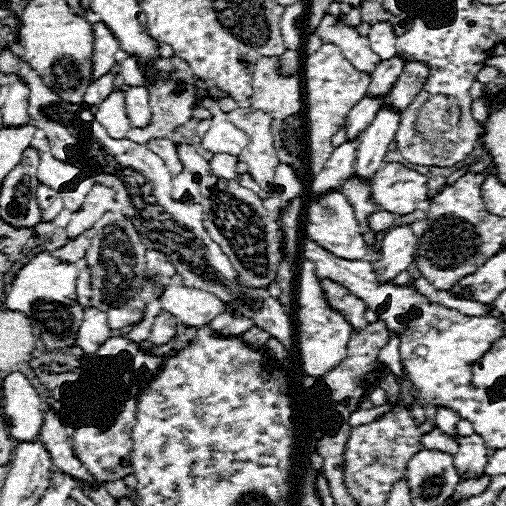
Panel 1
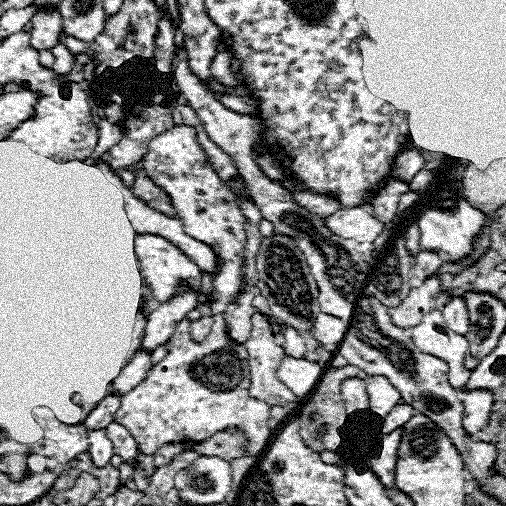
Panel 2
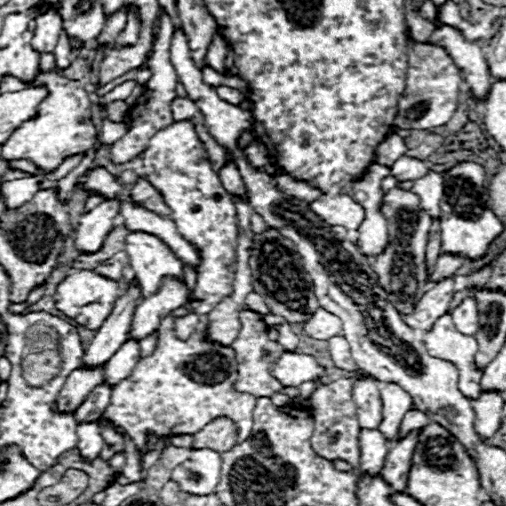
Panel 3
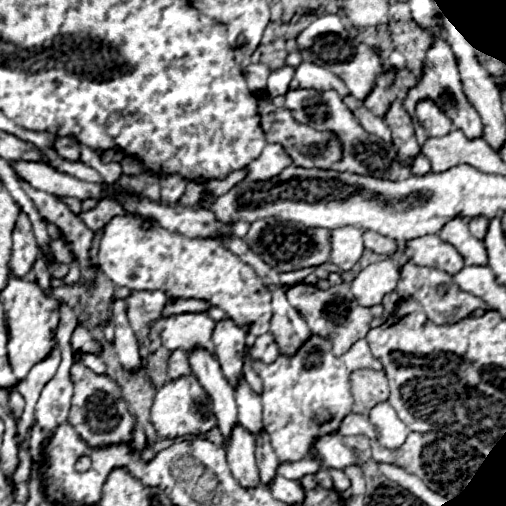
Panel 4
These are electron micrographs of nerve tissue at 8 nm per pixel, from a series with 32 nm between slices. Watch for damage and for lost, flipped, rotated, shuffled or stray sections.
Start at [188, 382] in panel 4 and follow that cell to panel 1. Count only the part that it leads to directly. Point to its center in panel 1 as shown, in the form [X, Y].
[400, 190]

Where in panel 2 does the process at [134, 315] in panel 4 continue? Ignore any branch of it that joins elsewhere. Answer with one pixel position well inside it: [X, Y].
[145, 189]

